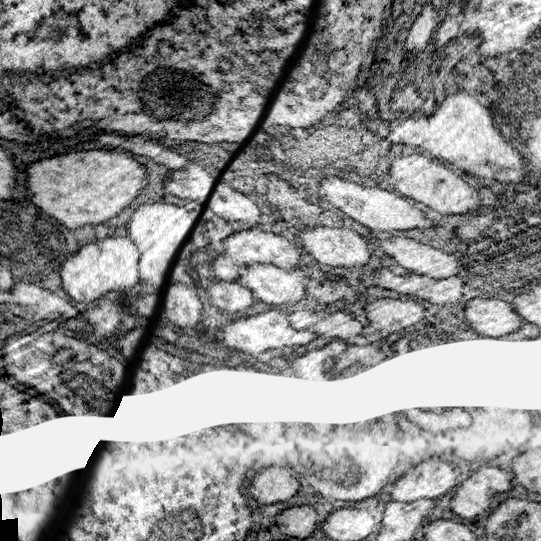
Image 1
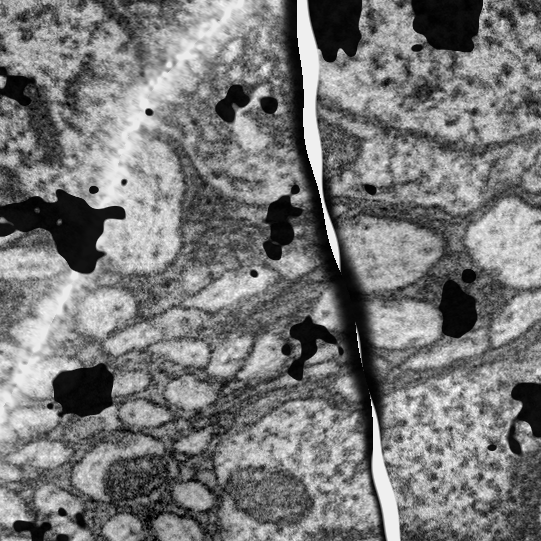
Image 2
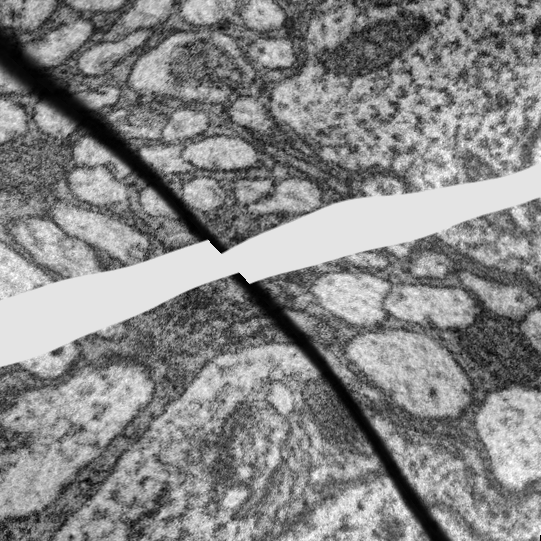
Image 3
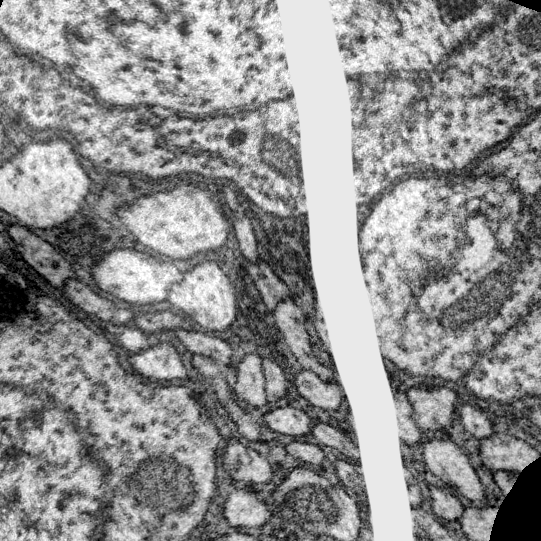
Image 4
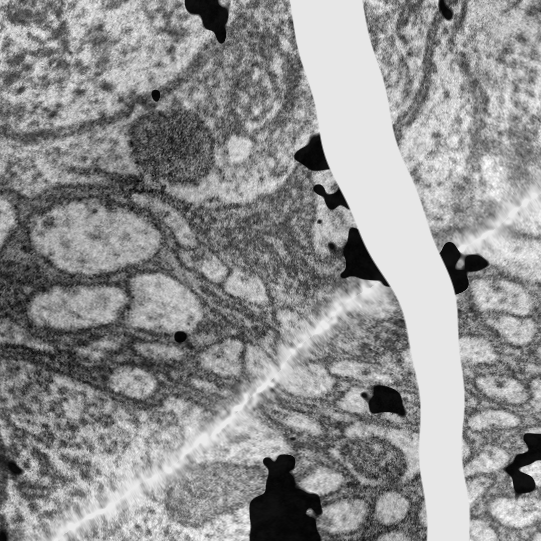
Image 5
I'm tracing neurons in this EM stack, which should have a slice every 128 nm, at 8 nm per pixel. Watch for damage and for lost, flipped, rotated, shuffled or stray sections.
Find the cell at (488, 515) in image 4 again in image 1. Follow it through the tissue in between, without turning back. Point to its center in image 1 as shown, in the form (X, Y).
(496, 420)

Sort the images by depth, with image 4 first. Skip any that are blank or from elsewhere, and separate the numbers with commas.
4, 2, 5, 3, 1

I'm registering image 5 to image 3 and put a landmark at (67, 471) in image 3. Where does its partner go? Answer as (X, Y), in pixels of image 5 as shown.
(454, 39)

